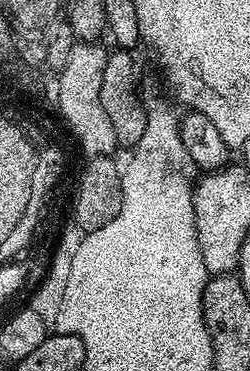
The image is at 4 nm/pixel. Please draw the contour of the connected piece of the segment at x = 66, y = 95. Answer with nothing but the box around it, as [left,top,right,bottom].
[58,42,117,157]

